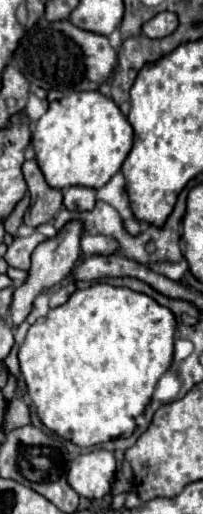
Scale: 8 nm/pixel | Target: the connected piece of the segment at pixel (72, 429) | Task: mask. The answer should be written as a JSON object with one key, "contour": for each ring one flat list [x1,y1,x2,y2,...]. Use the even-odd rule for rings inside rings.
{"contour":[[92,284,86,290,76,290,66,304,52,308,28,328,18,352,20,372,38,418,48,430,76,446,94,446,132,436,136,428,134,420,144,412,156,382,172,364,174,332,174,314,146,294,110,284]]}

